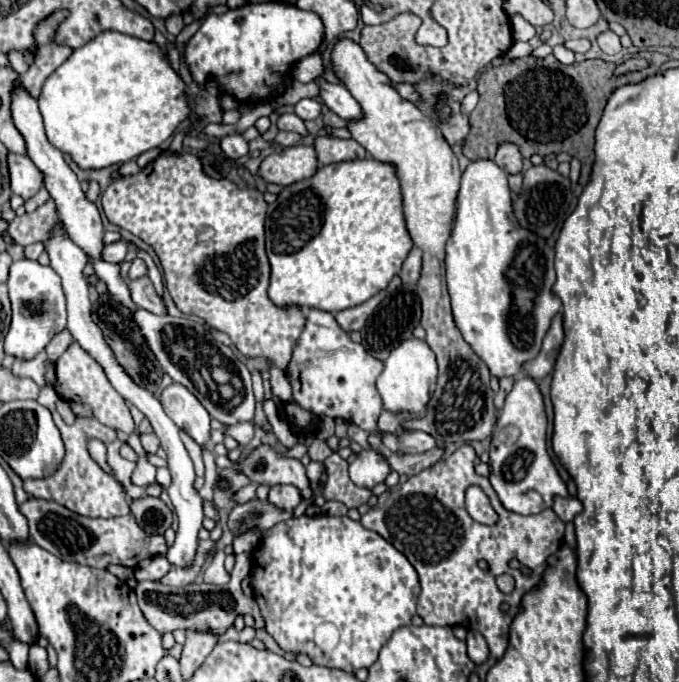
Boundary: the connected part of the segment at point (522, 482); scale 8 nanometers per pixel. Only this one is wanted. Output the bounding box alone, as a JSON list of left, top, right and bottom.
[490,378,570,514]

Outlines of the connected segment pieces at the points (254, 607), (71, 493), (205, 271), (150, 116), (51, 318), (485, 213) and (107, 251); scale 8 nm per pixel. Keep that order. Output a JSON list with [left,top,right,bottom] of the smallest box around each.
[[136,553,258,634],[24,416,130,518],[102,150,304,368],[38,30,192,170],[4,260,66,360],[446,158,560,376],[102,240,128,264]]

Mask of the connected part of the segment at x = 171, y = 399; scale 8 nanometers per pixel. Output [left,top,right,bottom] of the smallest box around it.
[160,382,210,446]

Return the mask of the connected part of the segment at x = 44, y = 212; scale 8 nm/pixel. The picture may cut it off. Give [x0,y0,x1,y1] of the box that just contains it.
[10,198,58,246]

